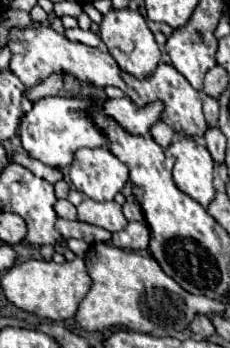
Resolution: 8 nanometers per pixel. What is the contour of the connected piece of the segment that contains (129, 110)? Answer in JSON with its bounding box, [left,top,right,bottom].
[102,97,164,135]

